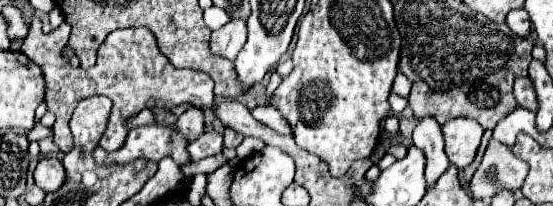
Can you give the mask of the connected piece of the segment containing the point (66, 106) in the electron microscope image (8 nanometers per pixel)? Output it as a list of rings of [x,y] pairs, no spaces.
[[[34,16],[30,34],[26,36],[22,44],[22,52],[32,58],[48,78],[48,94],[46,94],[46,106],[48,112],[56,116],[54,122],[54,142],[56,146],[68,154],[74,148],[74,140],[70,134],[70,118],[78,102],[92,98],[92,96],[106,96],[112,100],[112,112],[108,118],[108,126],[104,132],[104,148],[106,150],[118,150],[124,144],[124,138],[128,134],[126,118],[132,114],[138,114],[142,108],[176,108],[180,104],[194,104],[196,108],[210,106],[214,102],[214,82],[208,78],[208,74],[189,68],[176,69],[158,50],[156,38],[146,28],[124,28],[108,34],[108,38],[100,44],[96,52],[96,64],[90,68],[72,68],[68,58],[64,56],[64,46],[68,44],[68,22],[62,22],[56,30],[50,34],[42,32],[40,20]]]

